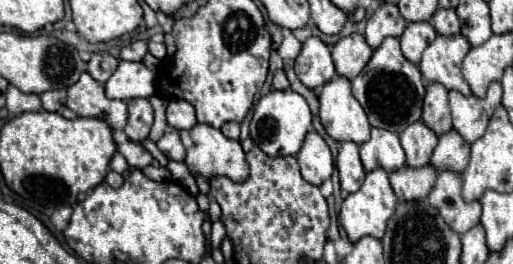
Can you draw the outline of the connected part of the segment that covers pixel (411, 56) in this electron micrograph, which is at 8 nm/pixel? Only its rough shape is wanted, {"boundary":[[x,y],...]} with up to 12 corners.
{"boundary":[[426,21],[408,23],[400,37],[404,57],[418,65],[436,39]]}

